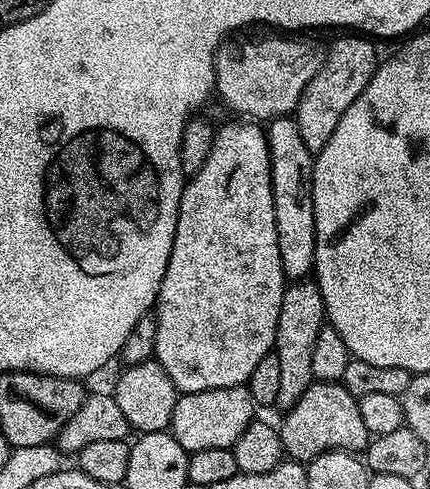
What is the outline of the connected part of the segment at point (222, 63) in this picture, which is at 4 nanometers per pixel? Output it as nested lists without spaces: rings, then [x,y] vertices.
[[[272,35],[276,37],[264,37],[261,41],[236,41],[225,40],[216,53],[216,87],[215,92],[230,108],[233,114],[244,119],[271,119],[274,117],[287,117],[295,110],[296,105],[302,99],[302,91],[318,75],[318,71],[324,66],[326,56],[325,46],[311,45],[308,41],[299,41],[296,35]]]

